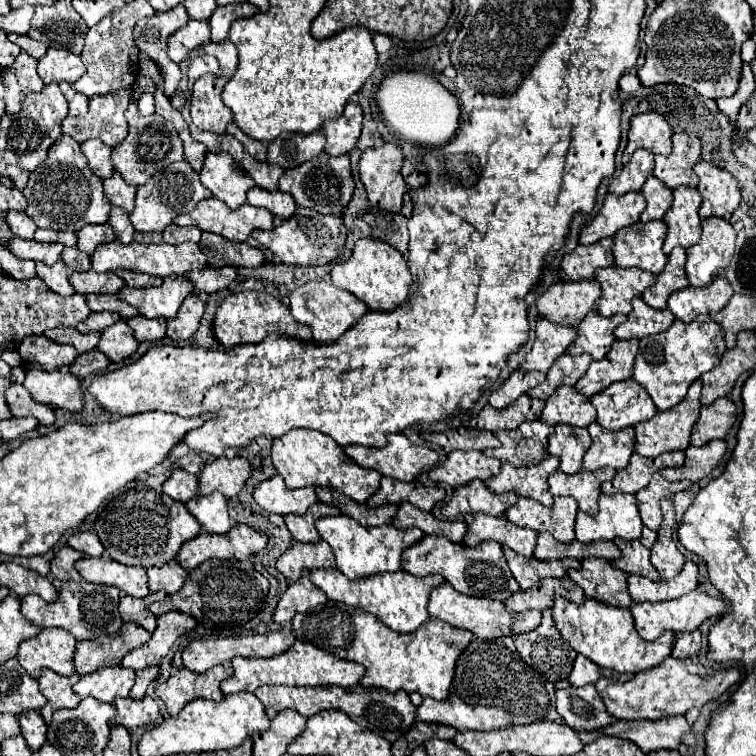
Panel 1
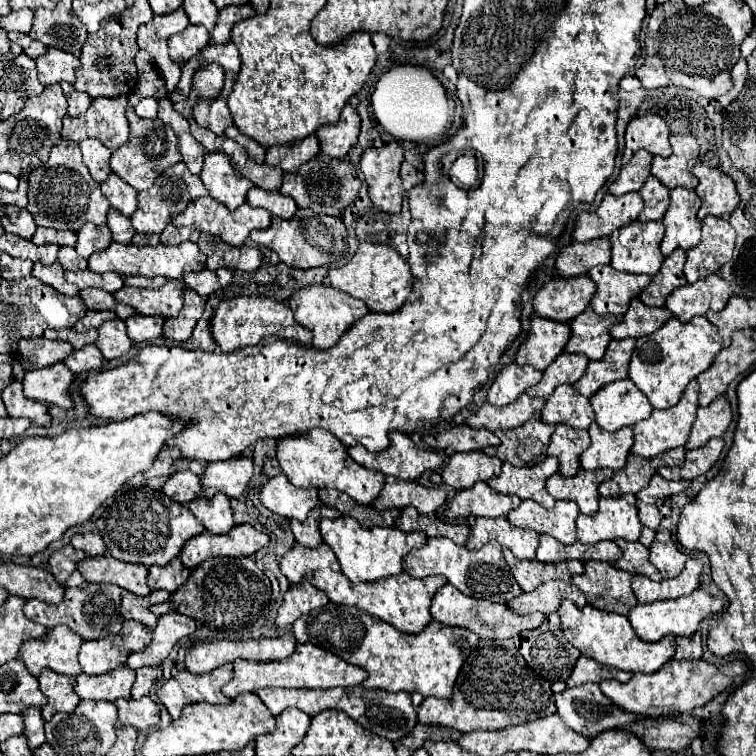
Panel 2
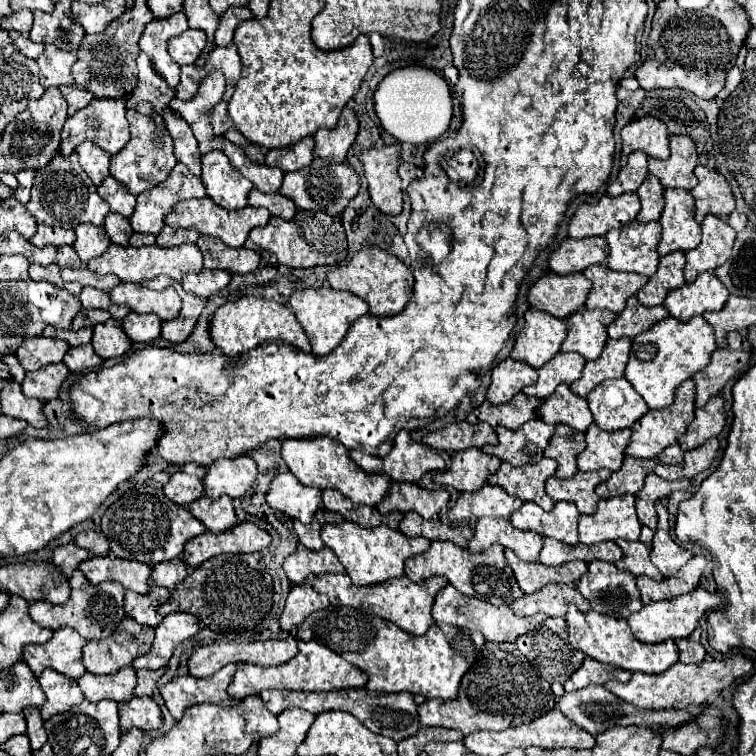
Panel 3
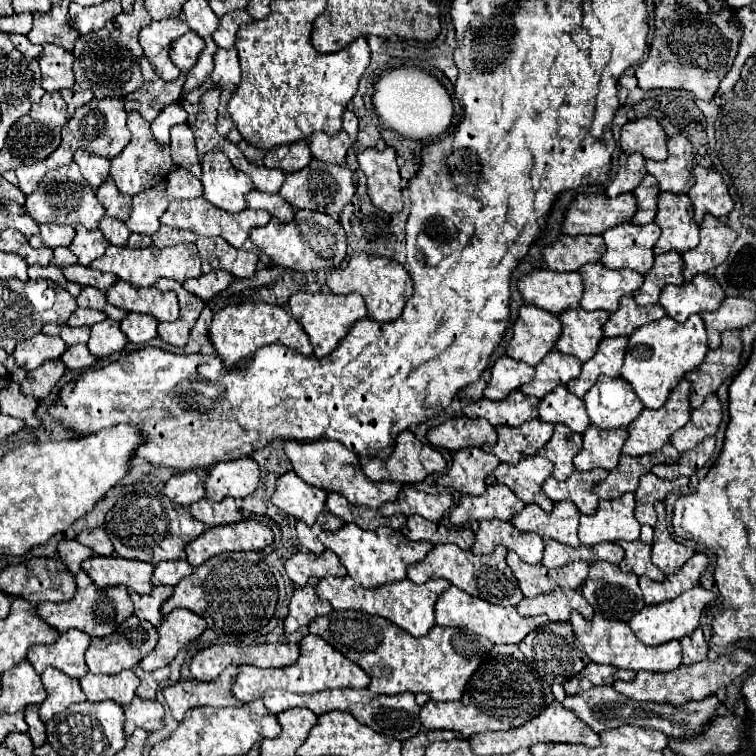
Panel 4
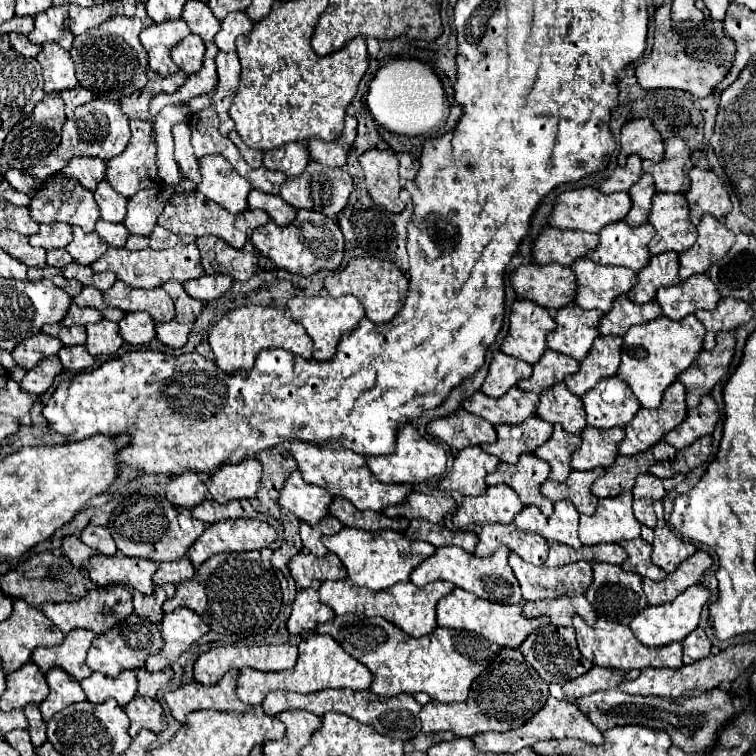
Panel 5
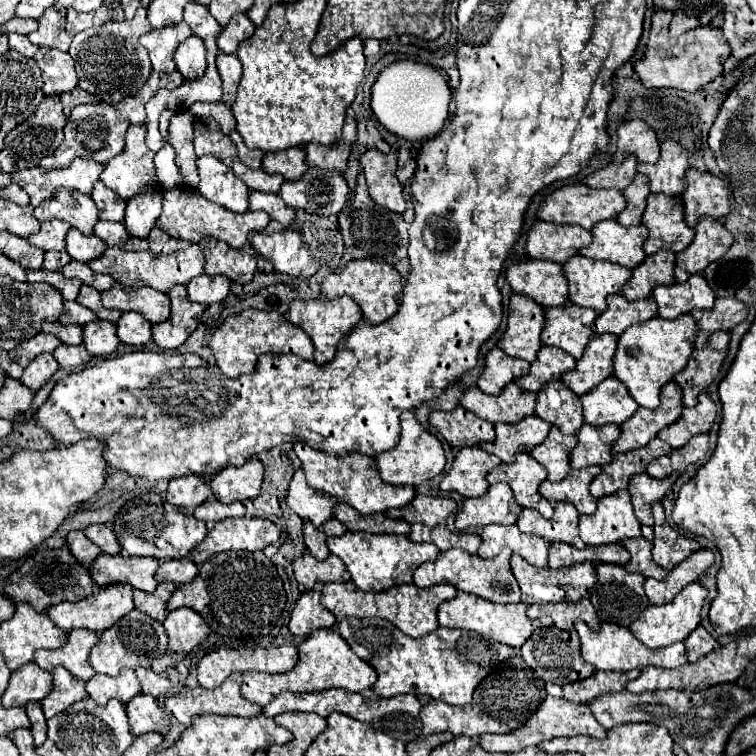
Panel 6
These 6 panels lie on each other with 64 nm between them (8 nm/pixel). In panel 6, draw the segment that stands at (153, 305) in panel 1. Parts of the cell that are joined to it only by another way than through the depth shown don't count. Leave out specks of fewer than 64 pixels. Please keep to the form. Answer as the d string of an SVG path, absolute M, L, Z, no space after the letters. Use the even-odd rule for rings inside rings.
M118 282L102 294L102 306L116 308L122 312L134 310L144 314L144 318L152 322L164 322L170 316L168 294L152 288L130 288Z

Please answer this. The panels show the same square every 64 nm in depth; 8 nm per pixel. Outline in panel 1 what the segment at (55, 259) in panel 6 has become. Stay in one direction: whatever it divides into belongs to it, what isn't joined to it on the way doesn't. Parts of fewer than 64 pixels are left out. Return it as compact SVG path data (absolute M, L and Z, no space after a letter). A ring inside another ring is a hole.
M76 246L64 248L62 260L64 260L64 264L68 266L70 272L78 272L78 270L88 270L90 268L90 256L80 252Z

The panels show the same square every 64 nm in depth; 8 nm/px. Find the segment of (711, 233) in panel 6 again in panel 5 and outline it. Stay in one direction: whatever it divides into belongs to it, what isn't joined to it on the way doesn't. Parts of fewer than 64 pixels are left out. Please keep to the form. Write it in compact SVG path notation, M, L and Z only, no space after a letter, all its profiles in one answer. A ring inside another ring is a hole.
M704 214L698 224L696 244L680 254L680 280L688 280L692 274L706 272L716 260L724 258L734 244L734 234L716 220L714 216Z

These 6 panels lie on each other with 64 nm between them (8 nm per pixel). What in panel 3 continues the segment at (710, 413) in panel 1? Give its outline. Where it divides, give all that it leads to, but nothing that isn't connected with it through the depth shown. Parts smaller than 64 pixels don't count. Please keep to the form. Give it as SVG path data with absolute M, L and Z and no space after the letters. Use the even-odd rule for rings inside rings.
M714 396L704 408L696 410L696 418L690 422L686 436L680 440L682 450L694 450L702 446L708 438L718 436L724 430L726 412L724 412L724 398Z

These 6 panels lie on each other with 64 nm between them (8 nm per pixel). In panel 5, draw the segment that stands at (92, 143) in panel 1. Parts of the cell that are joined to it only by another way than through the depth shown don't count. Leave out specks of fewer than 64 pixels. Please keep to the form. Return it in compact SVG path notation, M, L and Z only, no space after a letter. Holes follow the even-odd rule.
M74 156L68 166L62 170L64 176L74 176L90 192L106 178L106 160L96 160L90 156Z

